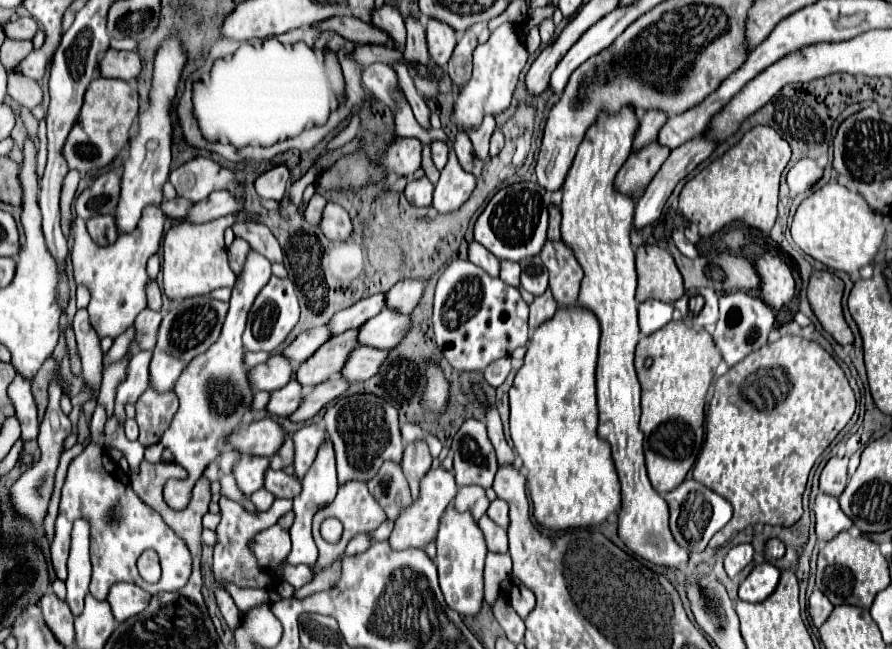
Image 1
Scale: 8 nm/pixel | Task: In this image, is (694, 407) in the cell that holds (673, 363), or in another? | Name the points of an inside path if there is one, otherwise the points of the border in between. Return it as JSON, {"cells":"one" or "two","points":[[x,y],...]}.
{"cells":"one","points":[[683,385]]}

